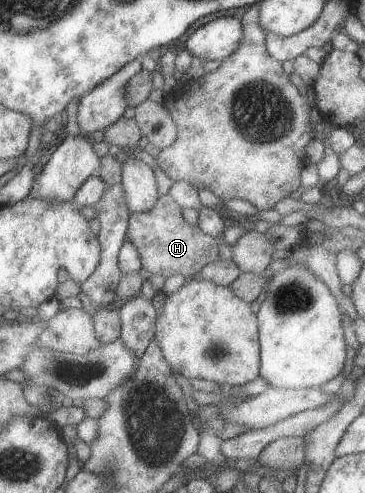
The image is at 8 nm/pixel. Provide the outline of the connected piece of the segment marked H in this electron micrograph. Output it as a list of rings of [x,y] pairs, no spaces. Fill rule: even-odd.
[[[169,193],[162,196],[157,207],[151,211],[132,213],[128,237],[139,248],[147,271],[168,279],[182,273],[190,280],[201,276],[209,264],[234,259],[235,245],[227,243],[224,234],[215,237],[207,233],[200,225],[193,225],[182,215],[182,210],[182,205]]]

